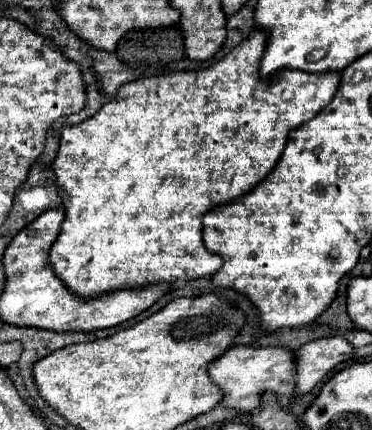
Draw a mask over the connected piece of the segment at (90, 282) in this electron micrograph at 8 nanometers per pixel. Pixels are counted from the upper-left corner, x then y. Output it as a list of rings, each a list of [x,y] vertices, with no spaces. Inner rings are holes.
[[[254,31],[248,39],[240,41],[226,57],[222,57],[218,63],[210,67],[200,69],[188,69],[188,71],[174,71],[168,75],[156,75],[156,77],[140,77],[136,81],[130,81],[118,89],[116,97],[102,105],[98,113],[94,113],[90,119],[78,123],[78,125],[64,125],[62,127],[62,139],[58,155],[52,163],[56,173],[56,183],[60,187],[62,203],[66,209],[66,219],[62,223],[62,231],[50,249],[50,263],[56,271],[56,275],[68,285],[72,293],[76,293],[82,299],[92,299],[98,295],[104,295],[108,291],[120,289],[120,287],[140,287],[140,285],[152,285],[152,283],[176,283],[180,279],[200,279],[214,275],[220,265],[222,257],[208,251],[202,241],[202,217],[206,211],[214,209],[216,205],[234,201],[242,195],[246,195],[256,183],[260,183],[278,163],[288,133],[294,127],[300,127],[302,123],[316,117],[334,97],[338,85],[340,85],[340,73],[338,71],[324,71],[324,73],[306,73],[306,71],[280,71],[270,77],[260,75],[260,61],[266,49],[268,35],[264,31]]]

